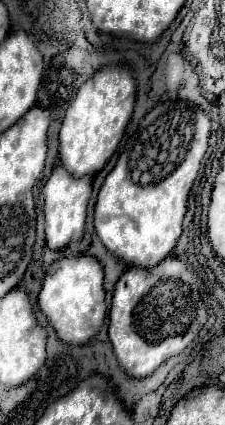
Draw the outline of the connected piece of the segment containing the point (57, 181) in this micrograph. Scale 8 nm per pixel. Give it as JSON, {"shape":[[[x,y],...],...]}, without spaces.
{"shape":[[[57,165],[43,187],[43,211],[45,211],[45,235],[49,249],[63,249],[71,241],[79,241],[83,237],[85,227],[85,211],[91,197],[91,175],[73,177],[65,171],[63,165]]]}

